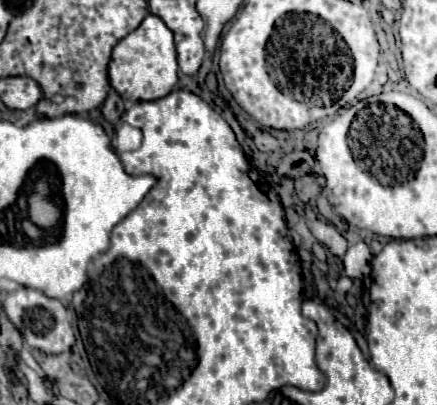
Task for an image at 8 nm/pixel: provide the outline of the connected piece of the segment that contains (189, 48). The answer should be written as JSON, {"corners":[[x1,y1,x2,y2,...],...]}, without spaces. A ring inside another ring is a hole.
{"corners":[[187,35,177,43,177,59,185,75,195,75,201,67,203,57,205,57,205,47,199,35]]}

